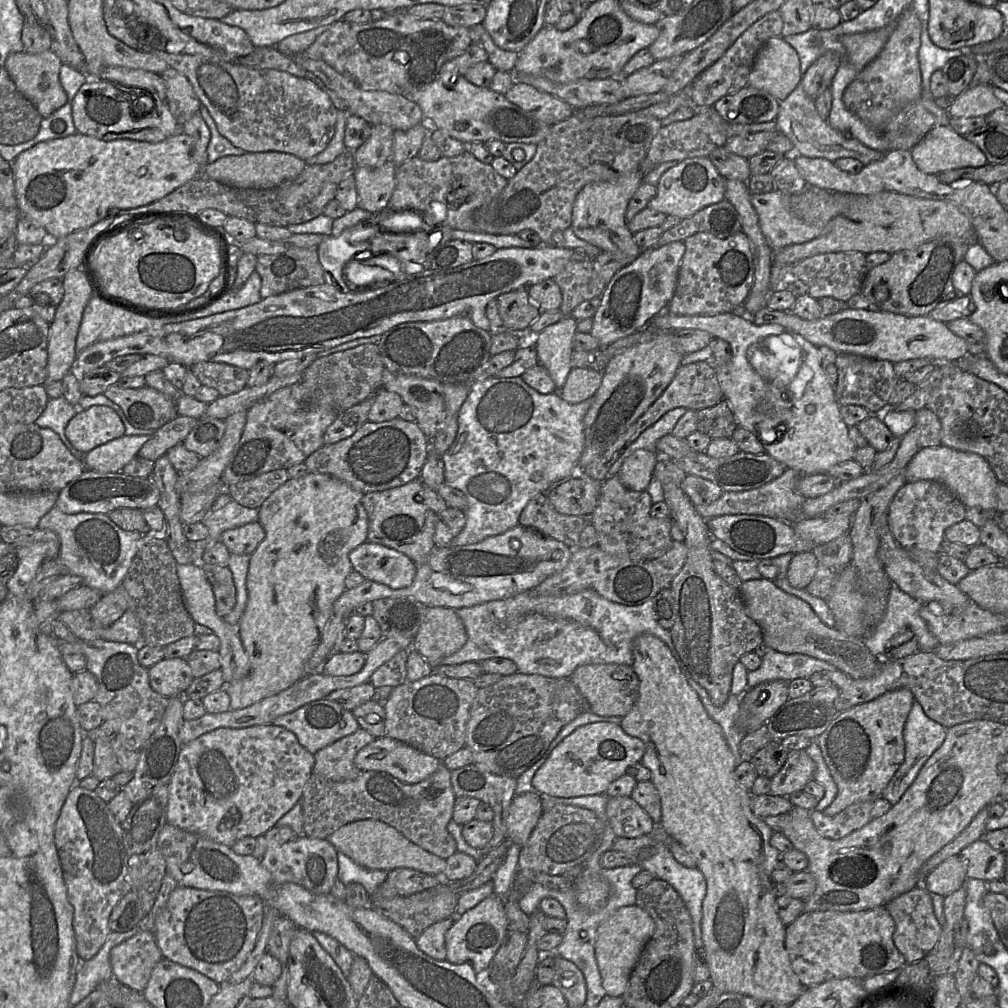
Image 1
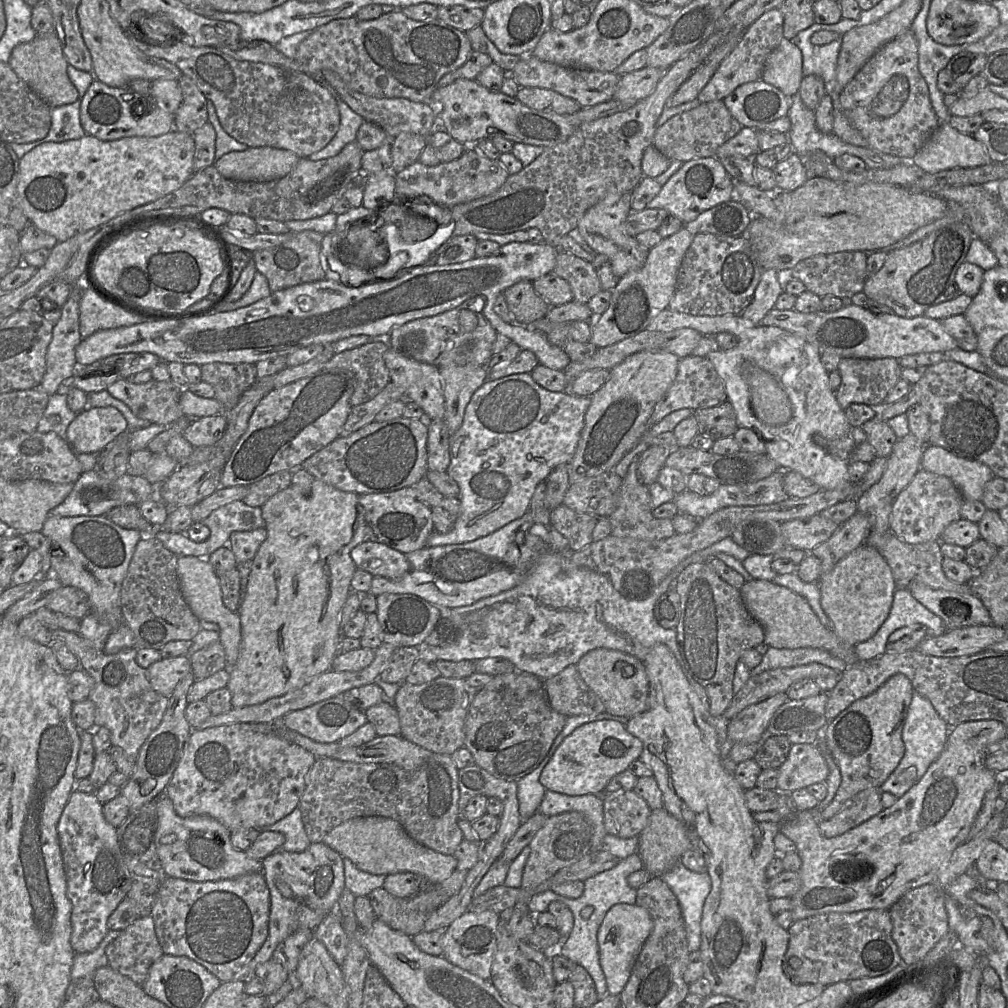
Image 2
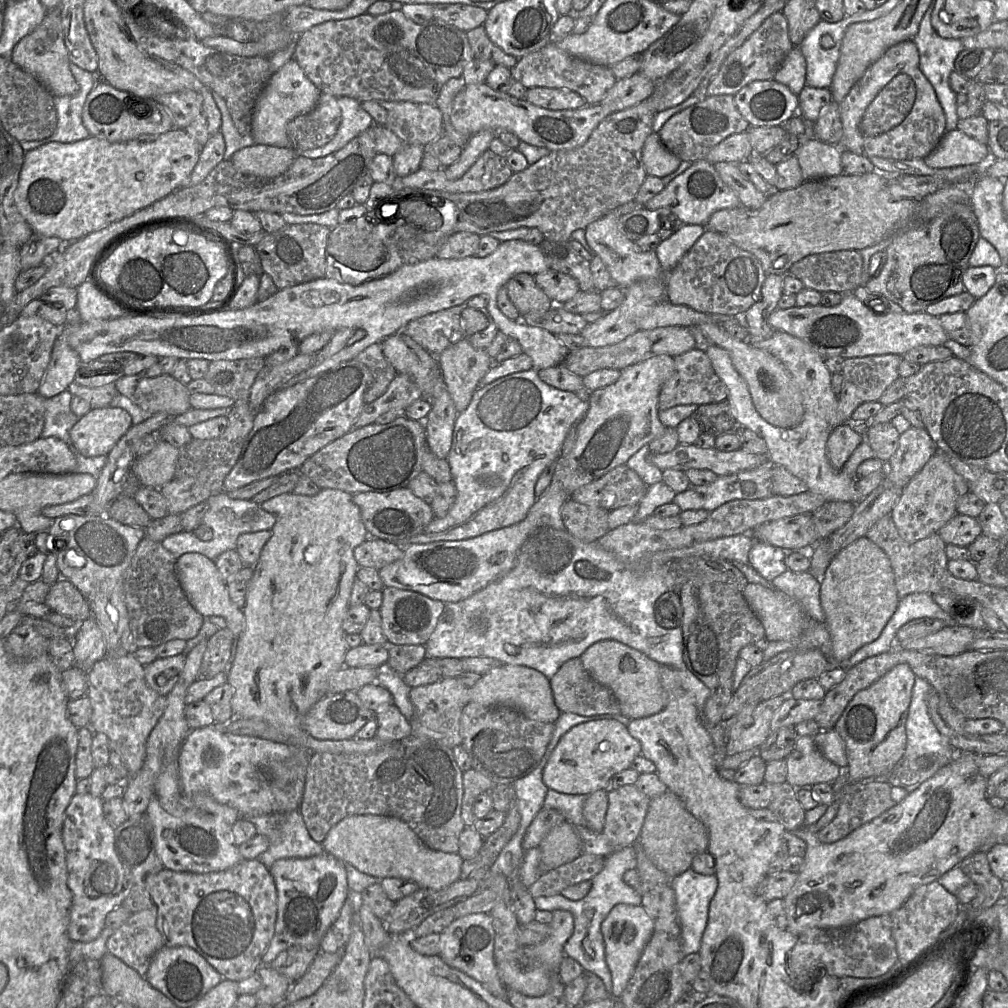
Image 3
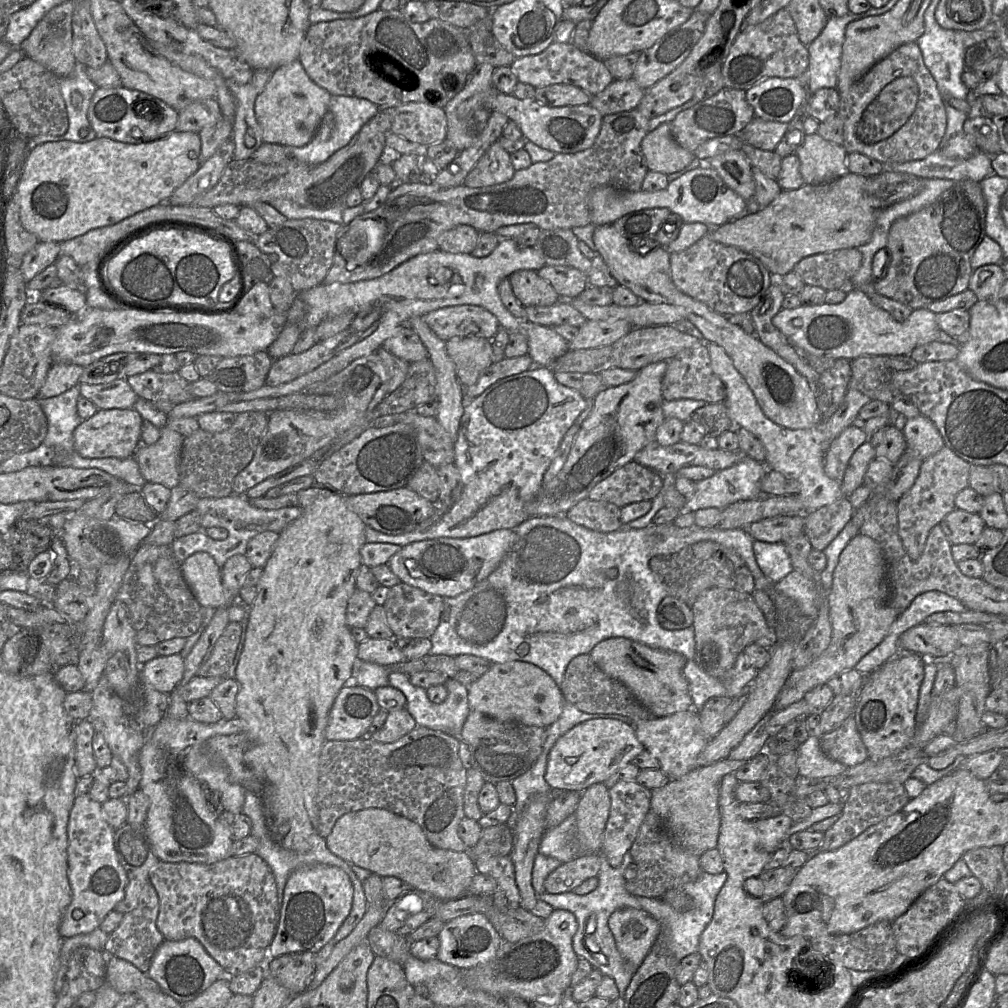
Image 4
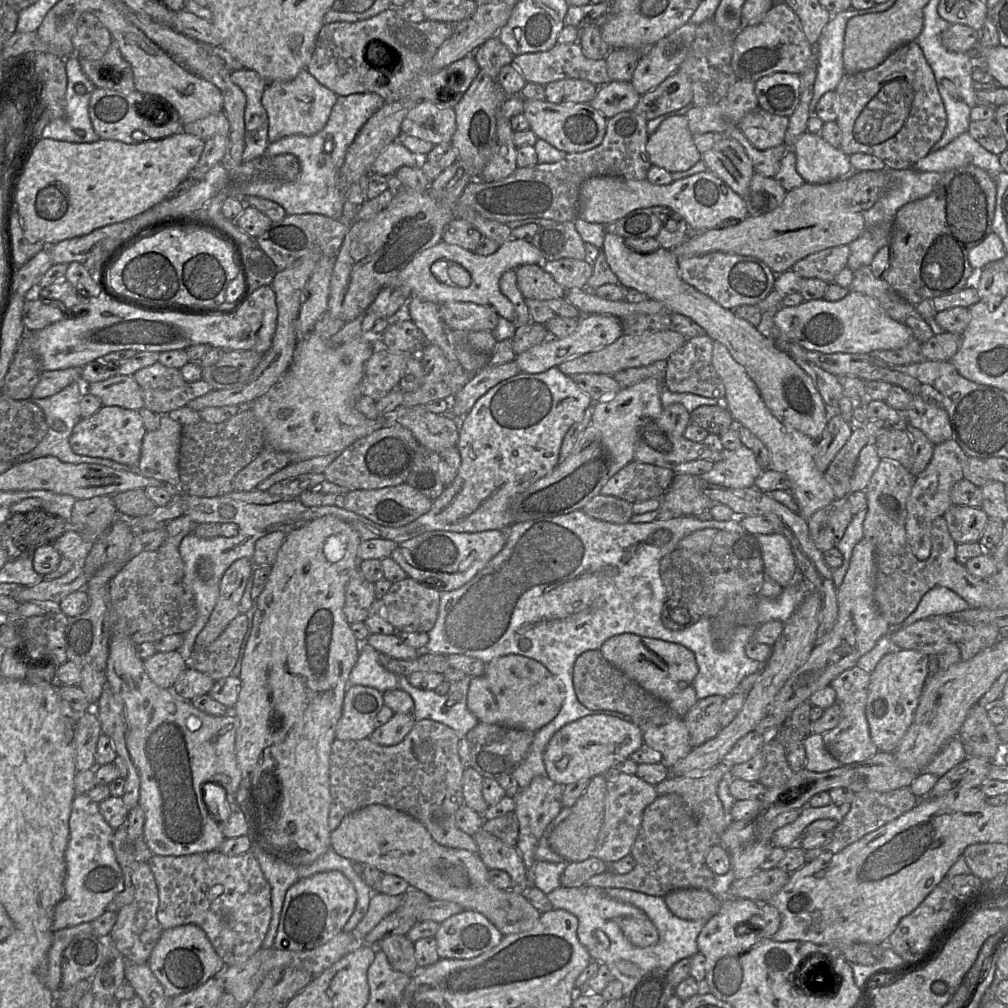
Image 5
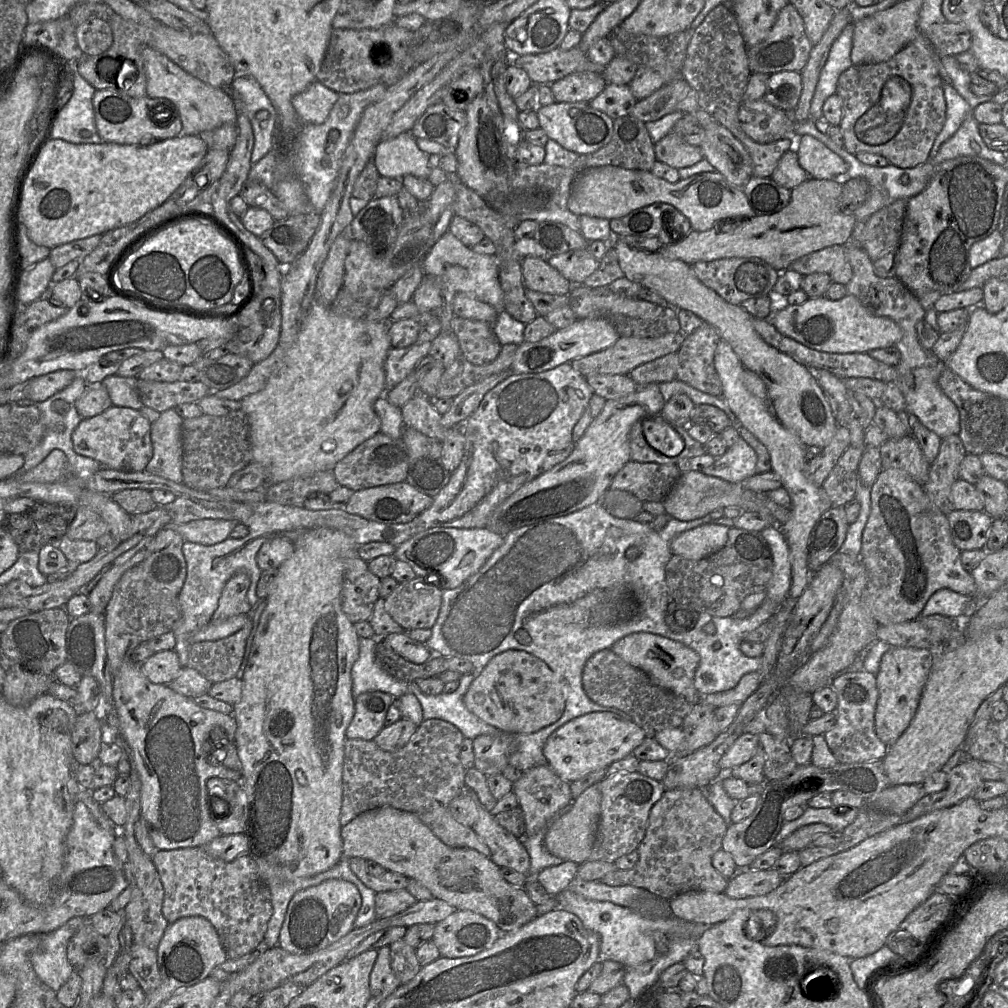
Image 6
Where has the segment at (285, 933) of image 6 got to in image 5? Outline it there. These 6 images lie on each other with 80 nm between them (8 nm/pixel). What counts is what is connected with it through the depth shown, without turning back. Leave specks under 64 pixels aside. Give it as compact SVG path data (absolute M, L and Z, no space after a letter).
M340 871L321 872L300 879L286 892L273 947L281 951L304 951L323 946L342 932L356 902L353 883Z

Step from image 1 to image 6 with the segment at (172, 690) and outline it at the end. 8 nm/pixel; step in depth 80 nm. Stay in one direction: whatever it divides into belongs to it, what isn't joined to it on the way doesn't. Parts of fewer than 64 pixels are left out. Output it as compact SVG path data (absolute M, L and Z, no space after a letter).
M173 649L155 652L141 664L141 669L152 683L169 685L179 675L182 666Z

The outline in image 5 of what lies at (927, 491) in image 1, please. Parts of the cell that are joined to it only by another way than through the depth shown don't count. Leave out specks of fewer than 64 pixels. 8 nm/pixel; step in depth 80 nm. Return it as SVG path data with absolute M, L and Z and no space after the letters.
M952 438L934 447L933 456L926 468L915 478L906 502L906 539L914 556L926 560L931 549L931 529L933 521L943 516L953 505L951 490L954 484L964 479L964 469L968 456Z

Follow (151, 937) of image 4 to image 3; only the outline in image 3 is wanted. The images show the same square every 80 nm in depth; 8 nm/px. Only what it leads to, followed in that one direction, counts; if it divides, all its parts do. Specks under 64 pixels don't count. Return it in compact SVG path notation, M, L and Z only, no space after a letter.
M149 907L132 913L109 937L106 953L109 953L145 977L153 956L164 946L156 928L157 907Z

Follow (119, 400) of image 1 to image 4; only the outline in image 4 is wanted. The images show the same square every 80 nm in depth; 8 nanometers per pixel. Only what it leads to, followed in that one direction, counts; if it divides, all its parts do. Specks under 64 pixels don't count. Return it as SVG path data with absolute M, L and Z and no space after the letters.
M148 370L126 378L132 390L141 399L154 405L157 401L180 404L193 399L189 383L177 371L157 373Z

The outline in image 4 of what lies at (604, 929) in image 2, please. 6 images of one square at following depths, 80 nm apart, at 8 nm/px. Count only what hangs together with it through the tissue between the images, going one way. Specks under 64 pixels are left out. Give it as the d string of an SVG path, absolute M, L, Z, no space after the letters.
M622 908L610 915L608 926L613 934L616 947L625 961L625 968L634 975L659 937L660 924L643 909Z

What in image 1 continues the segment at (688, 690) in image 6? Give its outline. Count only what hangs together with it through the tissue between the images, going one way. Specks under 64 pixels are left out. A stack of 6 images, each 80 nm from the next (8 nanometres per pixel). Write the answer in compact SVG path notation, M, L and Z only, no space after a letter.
M581 665L570 678L587 700L588 710L599 716L624 717L630 712L639 695L639 679L631 665Z

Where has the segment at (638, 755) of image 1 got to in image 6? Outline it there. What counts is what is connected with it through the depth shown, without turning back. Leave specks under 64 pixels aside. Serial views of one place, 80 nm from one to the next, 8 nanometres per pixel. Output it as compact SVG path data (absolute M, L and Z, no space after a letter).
M591 712L555 730L546 740L543 754L554 772L570 783L633 754L646 737L644 730L634 721L626 721L614 713Z

